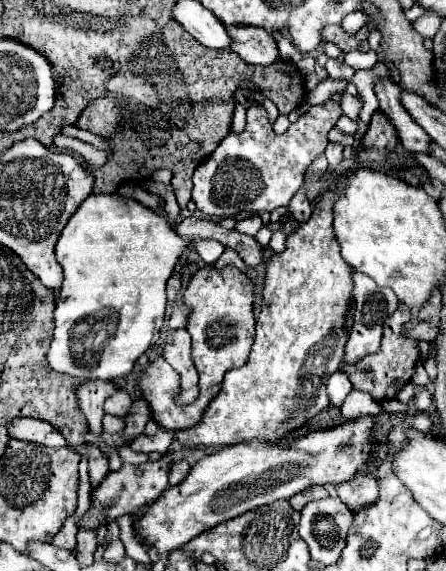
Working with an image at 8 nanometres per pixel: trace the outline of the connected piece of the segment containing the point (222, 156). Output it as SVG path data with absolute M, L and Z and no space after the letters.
M326 101L302 115L284 135L276 135L262 105L250 105L246 111L246 131L228 133L216 151L196 167L192 201L208 217L234 217L238 213L274 211L286 207L294 193L304 185L308 165L320 157L328 145L328 131L342 115L340 103Z

